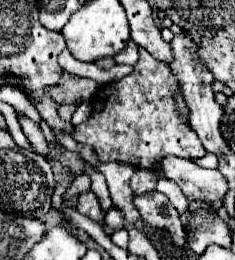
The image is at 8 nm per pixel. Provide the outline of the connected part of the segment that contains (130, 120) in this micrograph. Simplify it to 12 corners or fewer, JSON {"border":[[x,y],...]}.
{"border":[[140,48],[74,140],[100,162],[202,158],[170,68]]}

